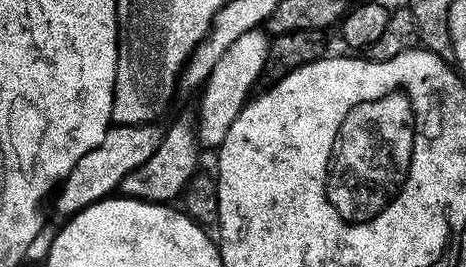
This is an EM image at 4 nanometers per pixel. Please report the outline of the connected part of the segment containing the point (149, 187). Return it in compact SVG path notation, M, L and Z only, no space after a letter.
M181 114L170 124L169 130L167 126L151 160L139 164L135 172L131 172L121 181L120 193L126 198L137 198L140 202L169 204L174 201L172 198L180 199L186 184L198 173L197 150L199 151L199 143L194 115Z

